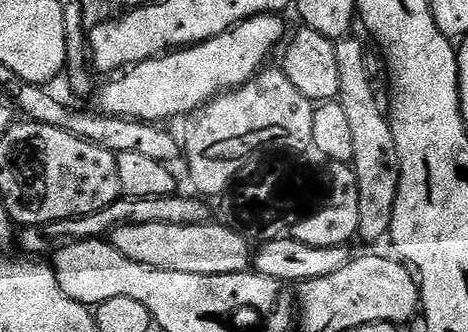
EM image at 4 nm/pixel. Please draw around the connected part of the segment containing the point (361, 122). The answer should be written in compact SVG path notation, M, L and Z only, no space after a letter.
M356 36L335 39L334 56L338 59L338 101L342 104L347 117L354 143L354 156L351 167L358 180L358 238L364 242L380 242L389 237L394 220L394 200L398 200L398 184L400 183L400 161L394 144L392 123L386 117L385 107L380 106L376 92L372 88L372 80L368 76L368 64L364 60L364 46Z

